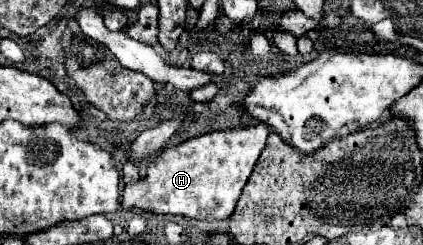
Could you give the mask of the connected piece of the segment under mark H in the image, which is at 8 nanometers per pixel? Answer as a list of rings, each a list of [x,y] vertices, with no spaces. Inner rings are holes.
[[[258,122],[254,126],[244,128],[230,128],[230,130],[216,130],[206,132],[202,136],[188,138],[176,146],[164,148],[148,166],[146,178],[142,178],[138,184],[128,184],[122,192],[122,206],[124,208],[140,208],[150,210],[156,214],[176,214],[196,220],[218,220],[224,222],[232,216],[236,202],[240,198],[240,192],[244,184],[248,182],[252,168],[258,162],[258,156],[262,154],[266,140],[270,136],[270,128],[264,126],[264,122]]]

